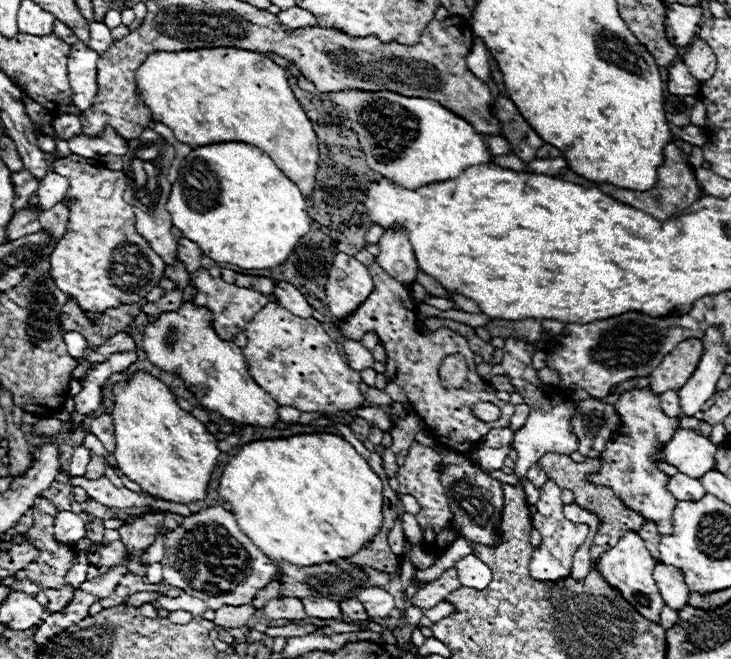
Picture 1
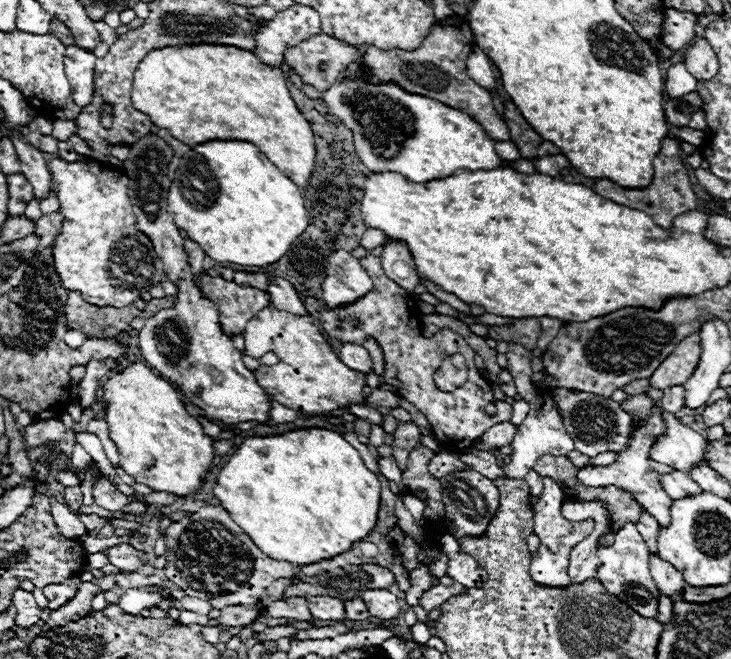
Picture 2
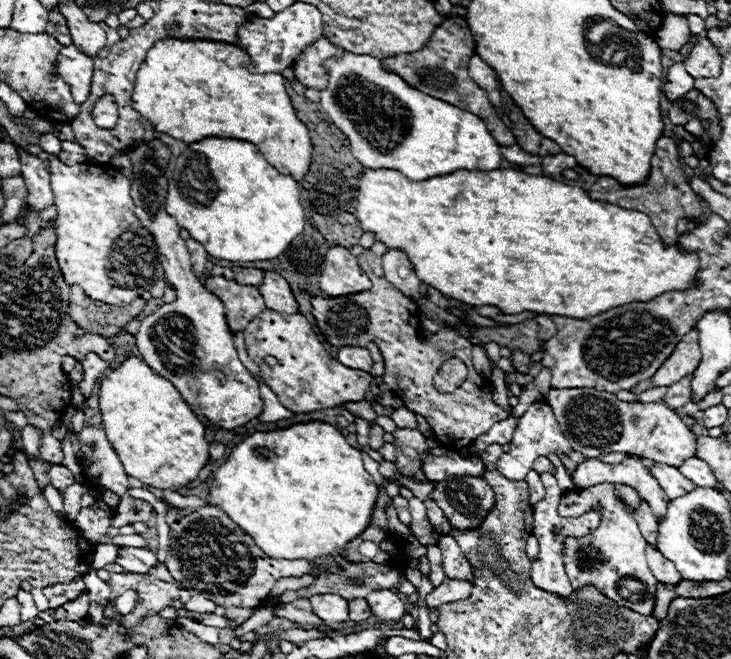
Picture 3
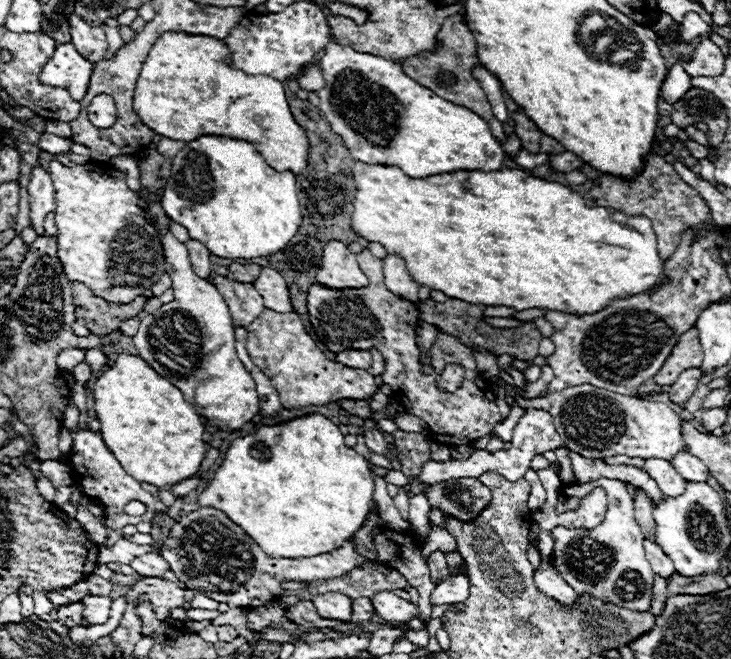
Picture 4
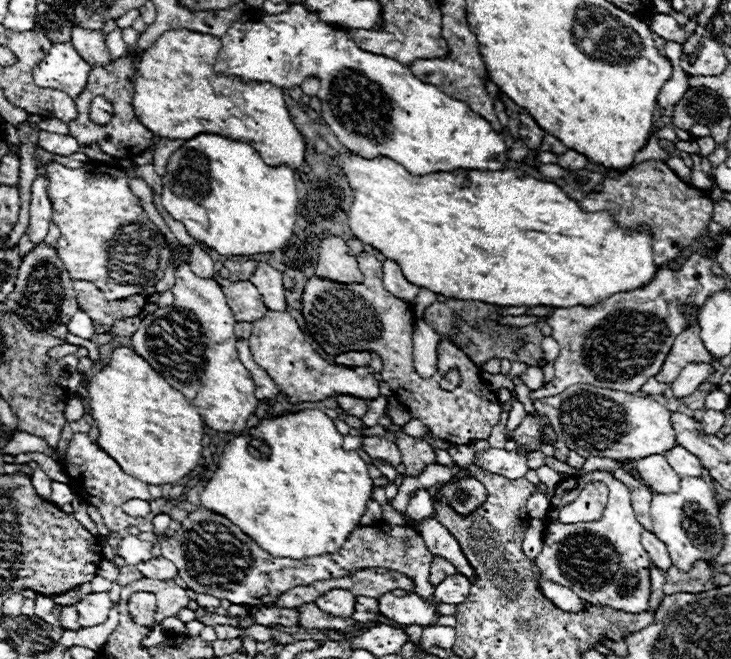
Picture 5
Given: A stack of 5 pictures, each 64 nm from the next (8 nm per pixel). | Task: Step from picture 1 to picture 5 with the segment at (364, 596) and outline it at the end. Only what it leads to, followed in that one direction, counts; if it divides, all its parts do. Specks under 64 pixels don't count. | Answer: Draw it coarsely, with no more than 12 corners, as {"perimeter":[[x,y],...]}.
{"perimeter":[[384,594],[380,614],[400,626],[434,626],[440,620],[434,598]]}

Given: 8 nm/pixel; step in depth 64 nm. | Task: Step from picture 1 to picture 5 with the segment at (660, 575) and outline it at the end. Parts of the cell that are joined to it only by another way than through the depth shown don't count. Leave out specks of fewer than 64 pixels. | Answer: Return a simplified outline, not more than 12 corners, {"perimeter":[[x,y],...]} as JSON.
{"perimeter":[[642,530],[652,564],[666,572],[672,564],[666,544]]}

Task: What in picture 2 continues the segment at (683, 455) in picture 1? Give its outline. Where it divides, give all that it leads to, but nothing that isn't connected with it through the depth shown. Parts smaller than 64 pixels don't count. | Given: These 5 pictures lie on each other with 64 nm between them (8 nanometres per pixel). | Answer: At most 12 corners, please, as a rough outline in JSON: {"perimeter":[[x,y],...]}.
{"perimeter":[[662,408],[666,434],[648,456],[686,472],[704,460],[706,440]]}

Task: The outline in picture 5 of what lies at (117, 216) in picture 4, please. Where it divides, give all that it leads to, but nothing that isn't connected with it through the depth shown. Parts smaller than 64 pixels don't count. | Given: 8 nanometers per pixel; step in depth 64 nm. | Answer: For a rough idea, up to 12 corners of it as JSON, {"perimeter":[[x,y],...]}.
{"perimeter":[[50,162],[56,254],[108,300],[162,278],[172,248],[126,172]]}

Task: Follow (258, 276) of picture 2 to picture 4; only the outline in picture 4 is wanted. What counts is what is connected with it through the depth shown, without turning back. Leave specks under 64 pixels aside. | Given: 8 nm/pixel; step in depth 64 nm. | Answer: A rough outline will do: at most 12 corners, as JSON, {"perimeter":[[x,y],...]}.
{"perimeter":[[230,264],[236,282],[254,282],[258,264]]}

